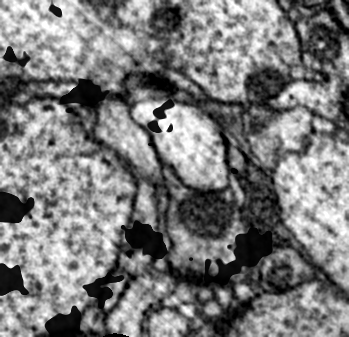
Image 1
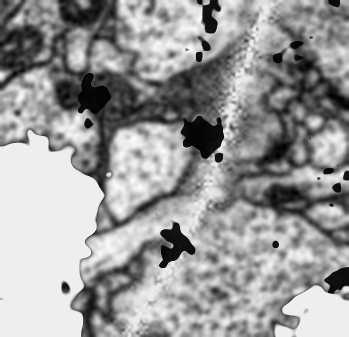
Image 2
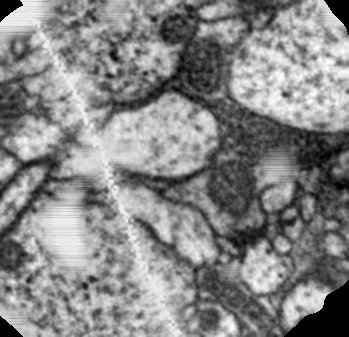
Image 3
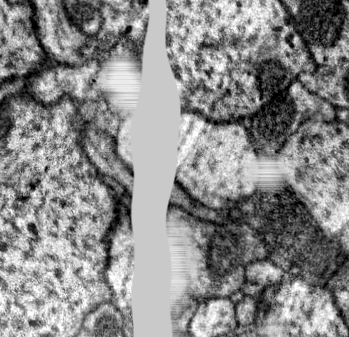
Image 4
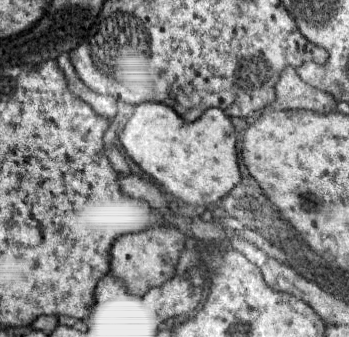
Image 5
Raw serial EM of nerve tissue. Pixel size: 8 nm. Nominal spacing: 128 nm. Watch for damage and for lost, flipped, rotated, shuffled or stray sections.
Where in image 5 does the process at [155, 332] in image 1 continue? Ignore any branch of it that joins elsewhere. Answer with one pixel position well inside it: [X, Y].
[177, 298]

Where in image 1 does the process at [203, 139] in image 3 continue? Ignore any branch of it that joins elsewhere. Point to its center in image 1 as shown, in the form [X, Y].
[188, 139]

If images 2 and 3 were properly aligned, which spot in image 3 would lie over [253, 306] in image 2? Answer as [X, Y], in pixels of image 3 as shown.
[103, 320]

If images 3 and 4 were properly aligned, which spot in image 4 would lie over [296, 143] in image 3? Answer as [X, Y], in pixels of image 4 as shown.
[313, 244]

